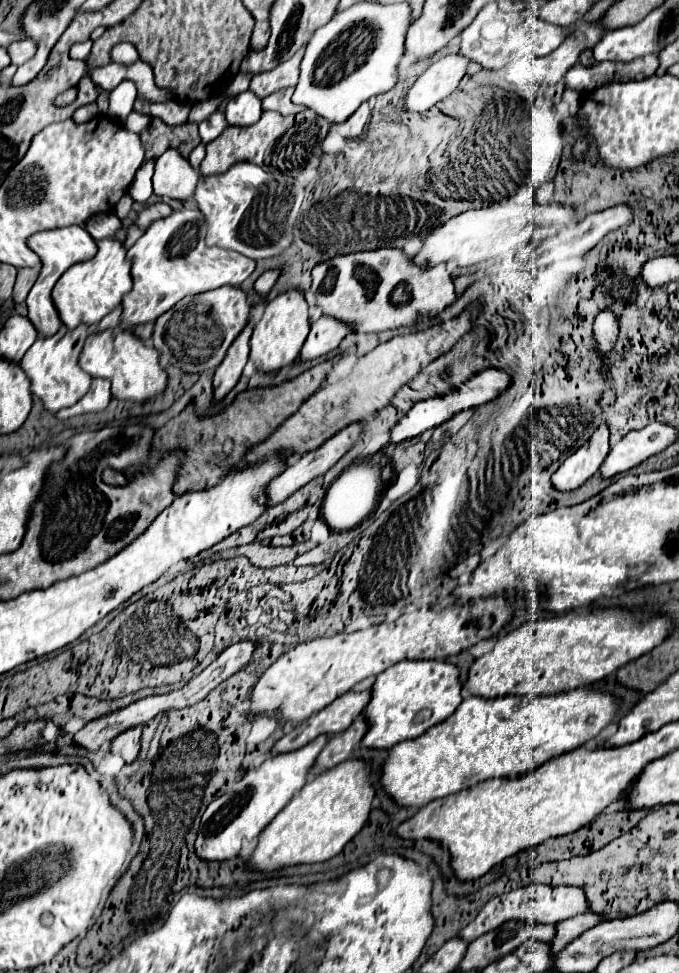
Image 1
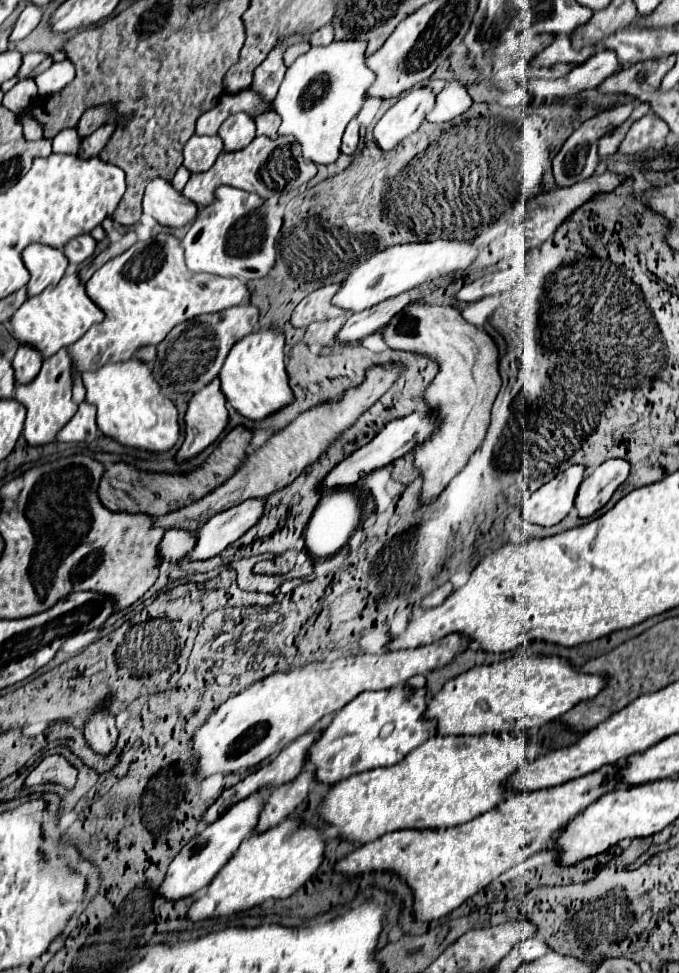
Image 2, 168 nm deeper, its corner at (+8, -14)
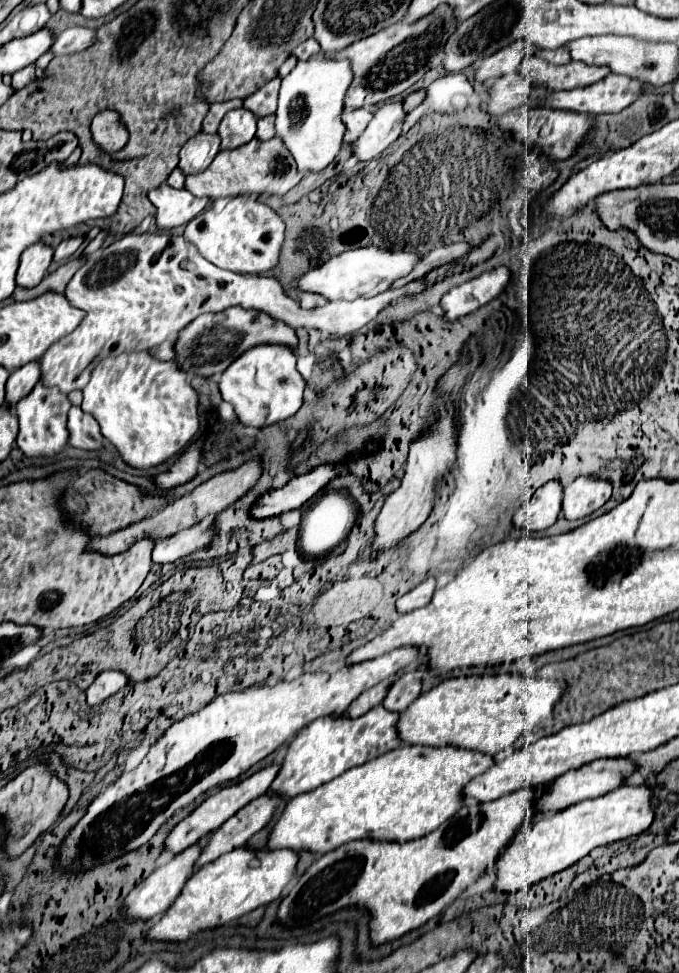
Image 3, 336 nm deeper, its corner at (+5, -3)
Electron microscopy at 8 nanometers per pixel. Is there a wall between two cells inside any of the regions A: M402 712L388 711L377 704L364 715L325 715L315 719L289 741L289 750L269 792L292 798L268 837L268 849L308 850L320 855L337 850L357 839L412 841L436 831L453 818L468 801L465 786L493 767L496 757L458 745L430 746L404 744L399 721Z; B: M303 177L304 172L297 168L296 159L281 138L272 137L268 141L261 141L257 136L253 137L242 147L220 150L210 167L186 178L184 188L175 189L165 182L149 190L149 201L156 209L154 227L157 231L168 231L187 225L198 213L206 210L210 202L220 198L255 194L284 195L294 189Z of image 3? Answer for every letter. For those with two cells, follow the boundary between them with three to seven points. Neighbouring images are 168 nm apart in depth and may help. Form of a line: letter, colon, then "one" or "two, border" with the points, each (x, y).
A: two, border (404, 744), (370, 760), (351, 766), (332, 779), (310, 790), (296, 794), (292, 798)
B: two, border (183, 188), (190, 190), (196, 196), (204, 196), (210, 201)

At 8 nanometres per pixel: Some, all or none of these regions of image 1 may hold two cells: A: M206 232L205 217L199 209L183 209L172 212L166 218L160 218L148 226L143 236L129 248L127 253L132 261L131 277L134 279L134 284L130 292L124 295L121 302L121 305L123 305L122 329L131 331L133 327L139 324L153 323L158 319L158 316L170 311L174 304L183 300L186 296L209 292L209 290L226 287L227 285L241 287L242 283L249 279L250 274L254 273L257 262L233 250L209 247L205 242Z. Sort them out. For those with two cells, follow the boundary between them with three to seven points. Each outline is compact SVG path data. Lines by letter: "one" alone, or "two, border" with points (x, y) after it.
A: one

